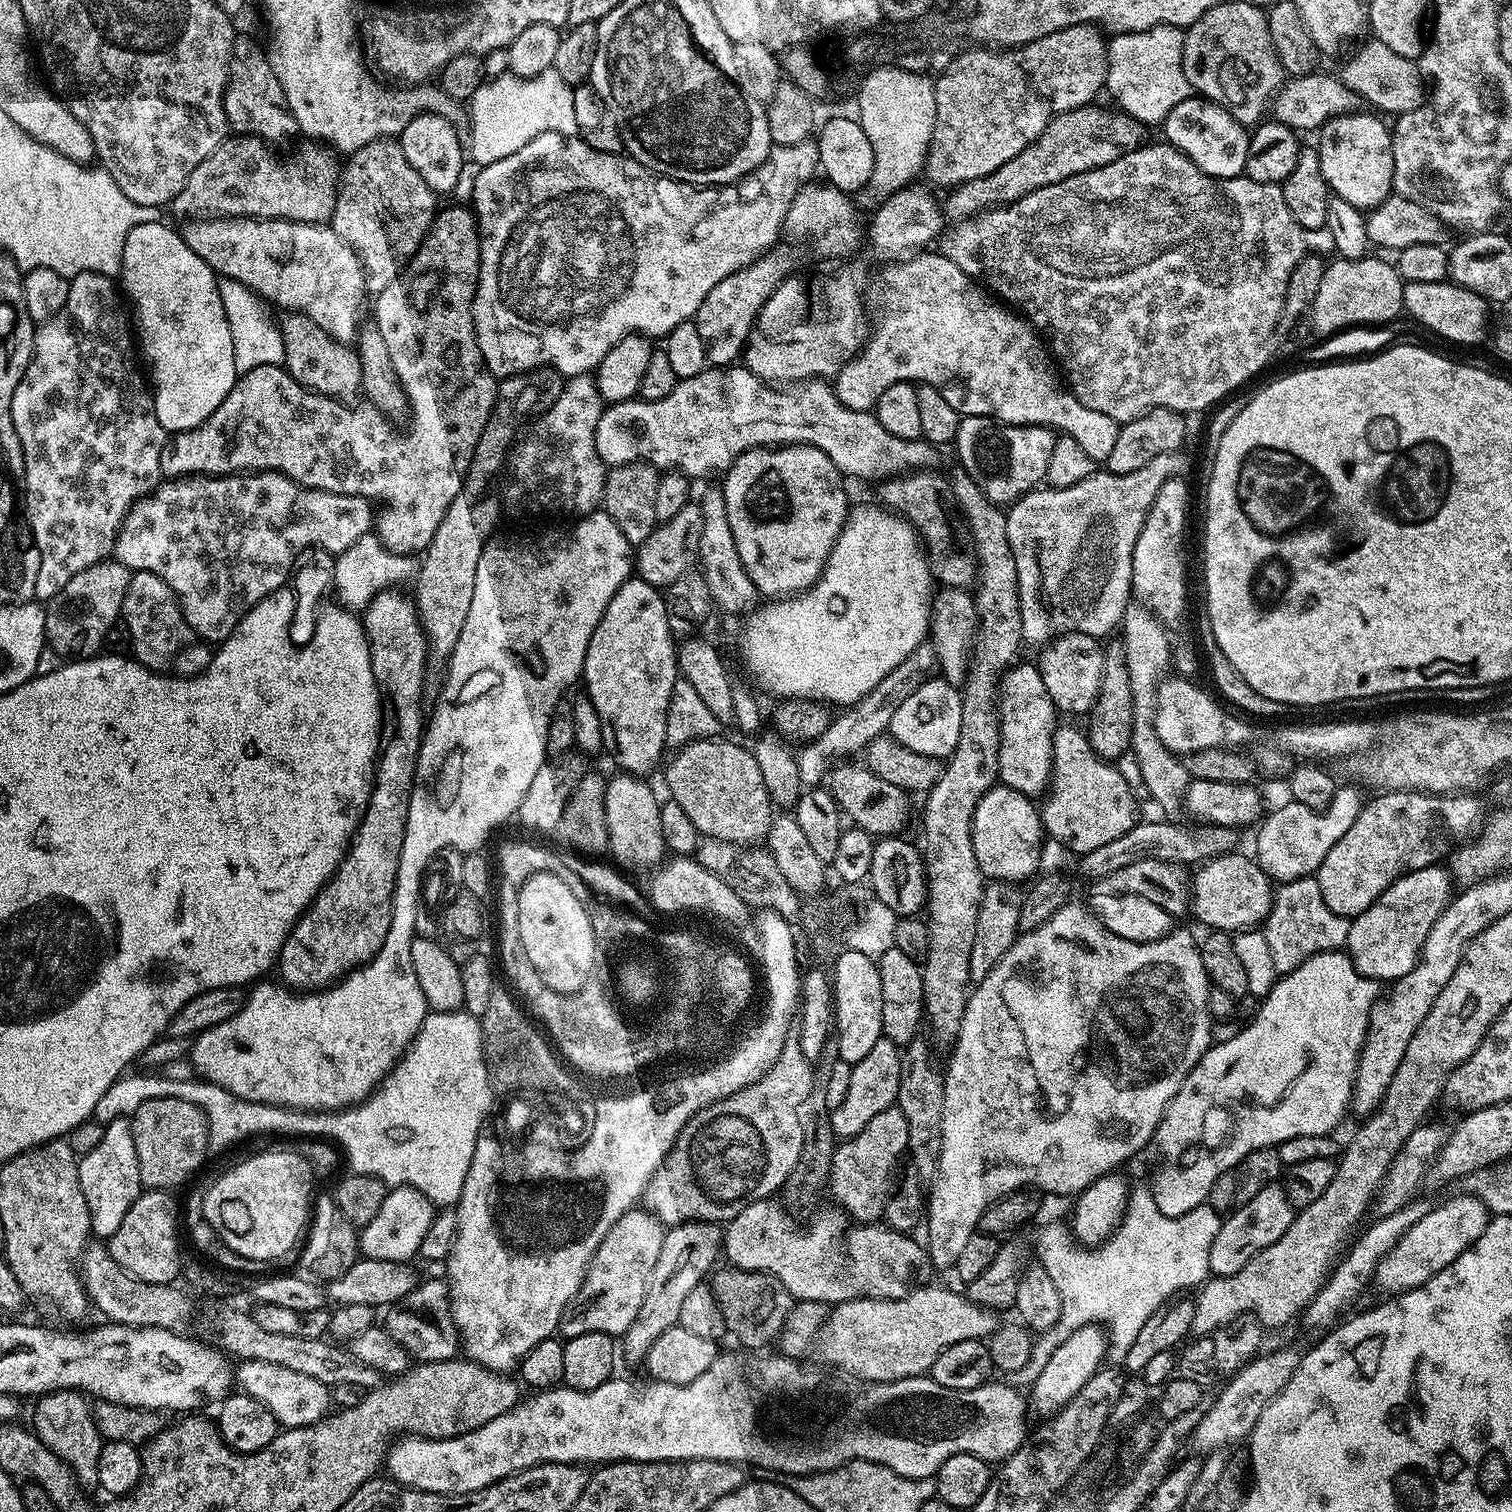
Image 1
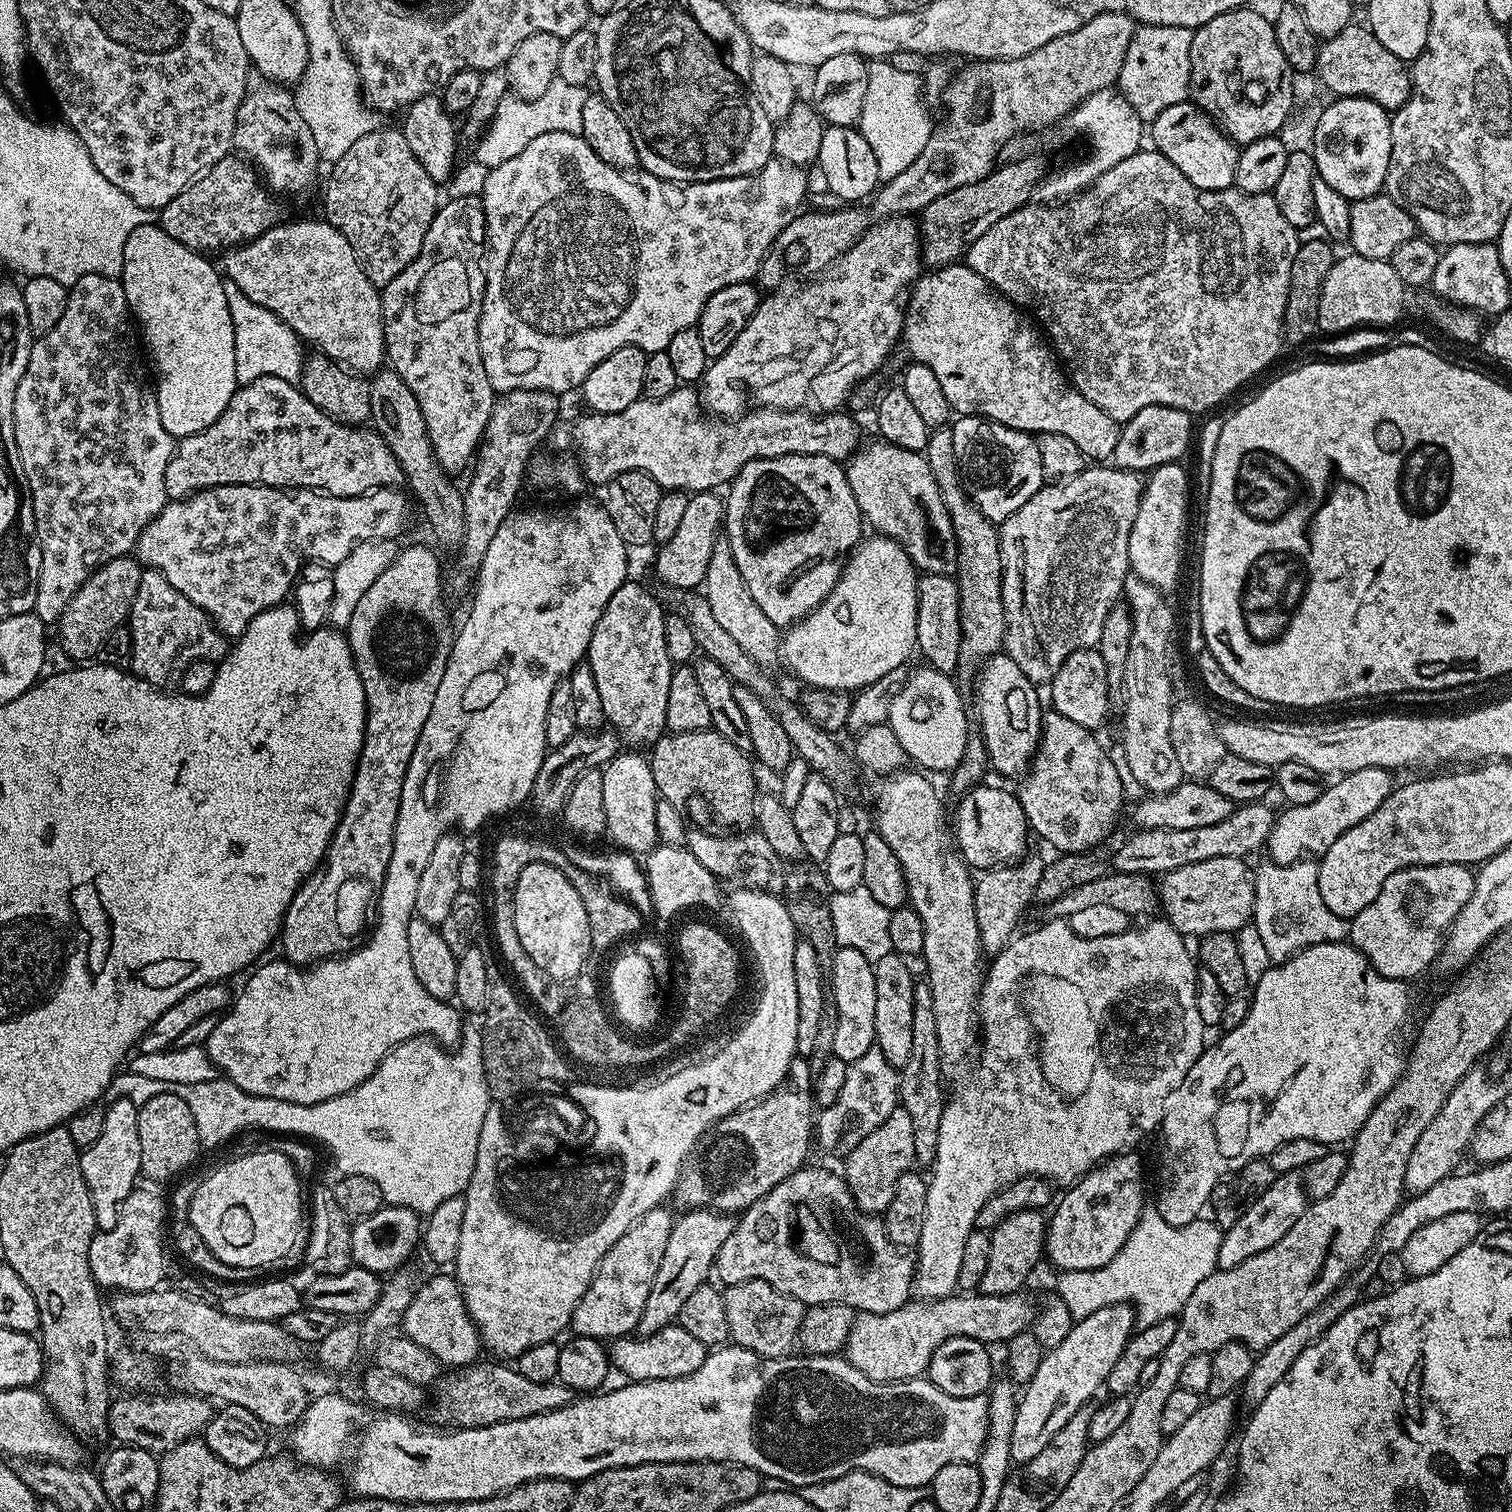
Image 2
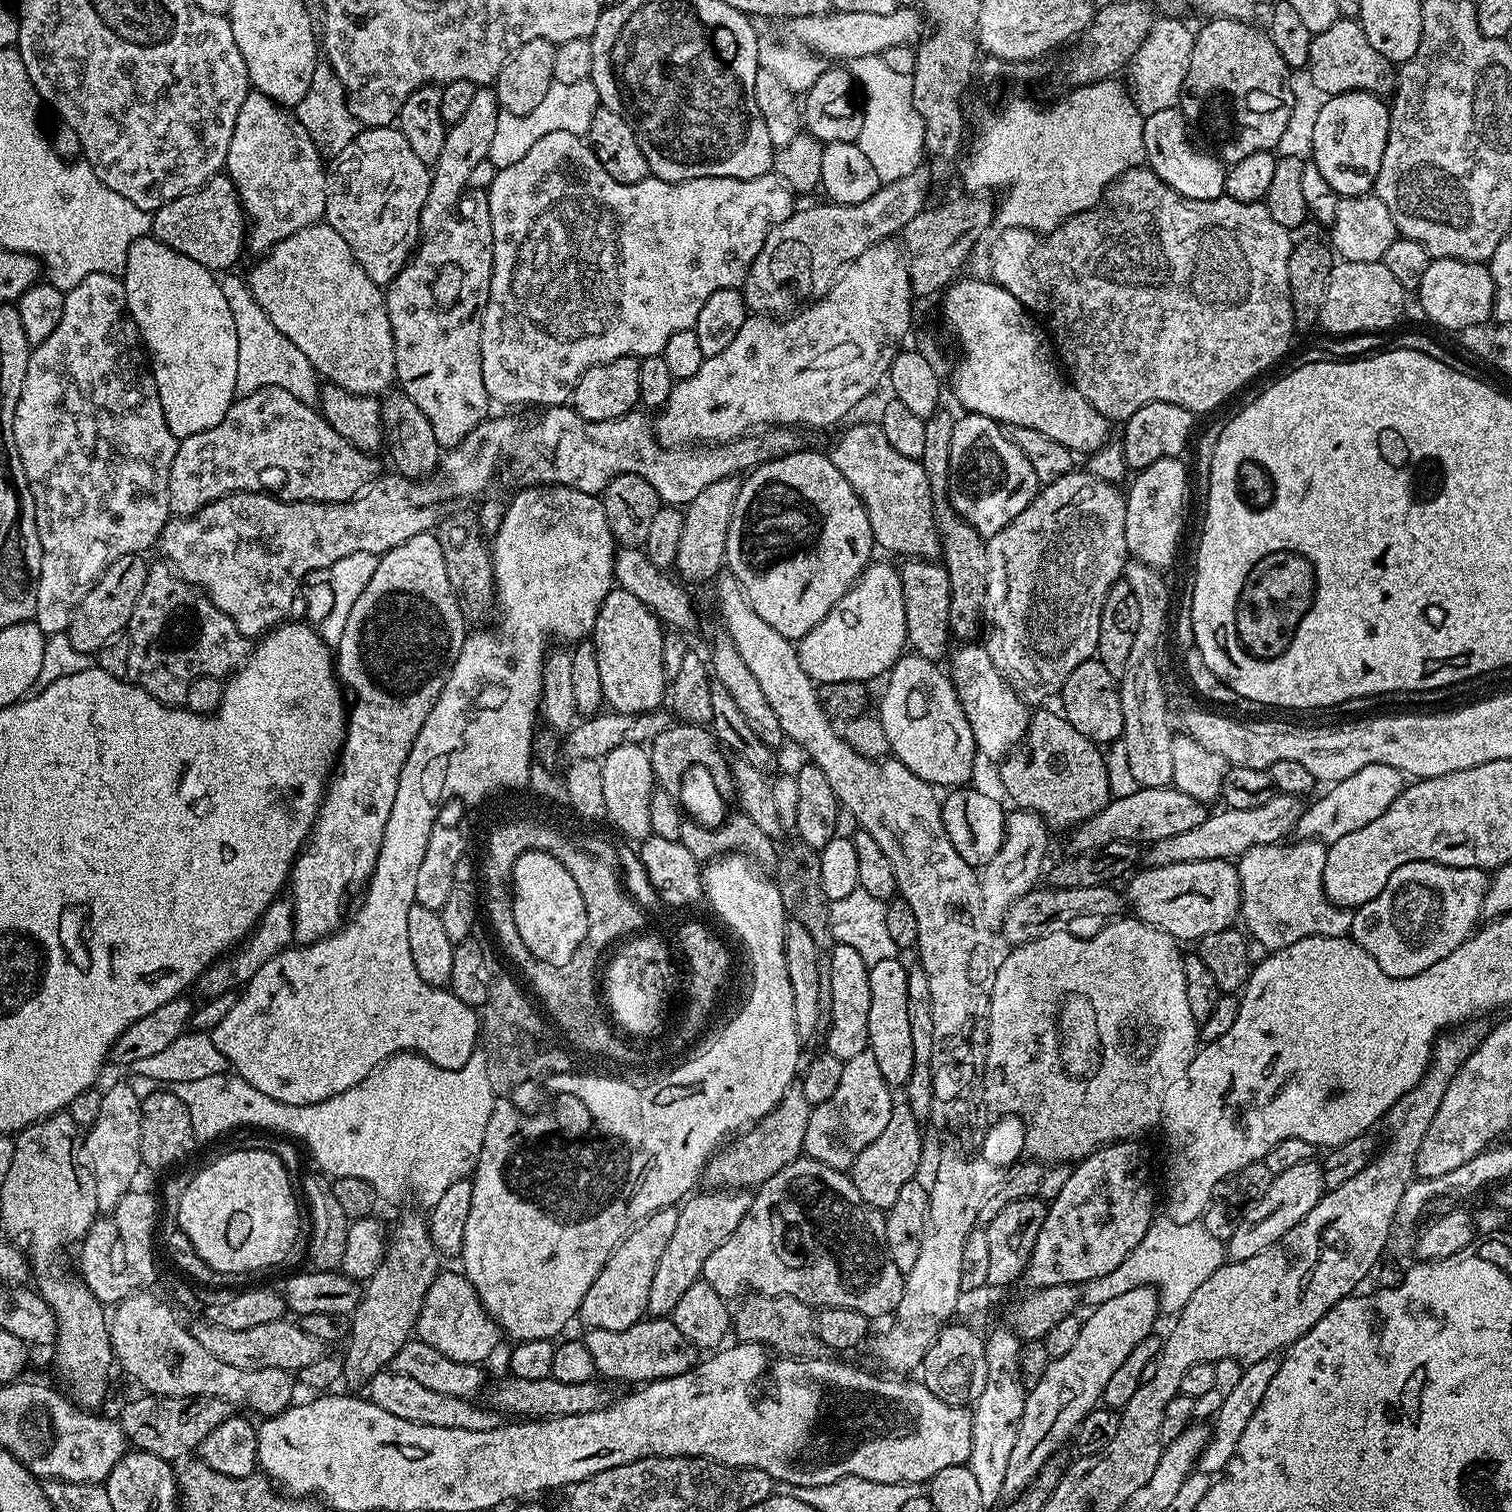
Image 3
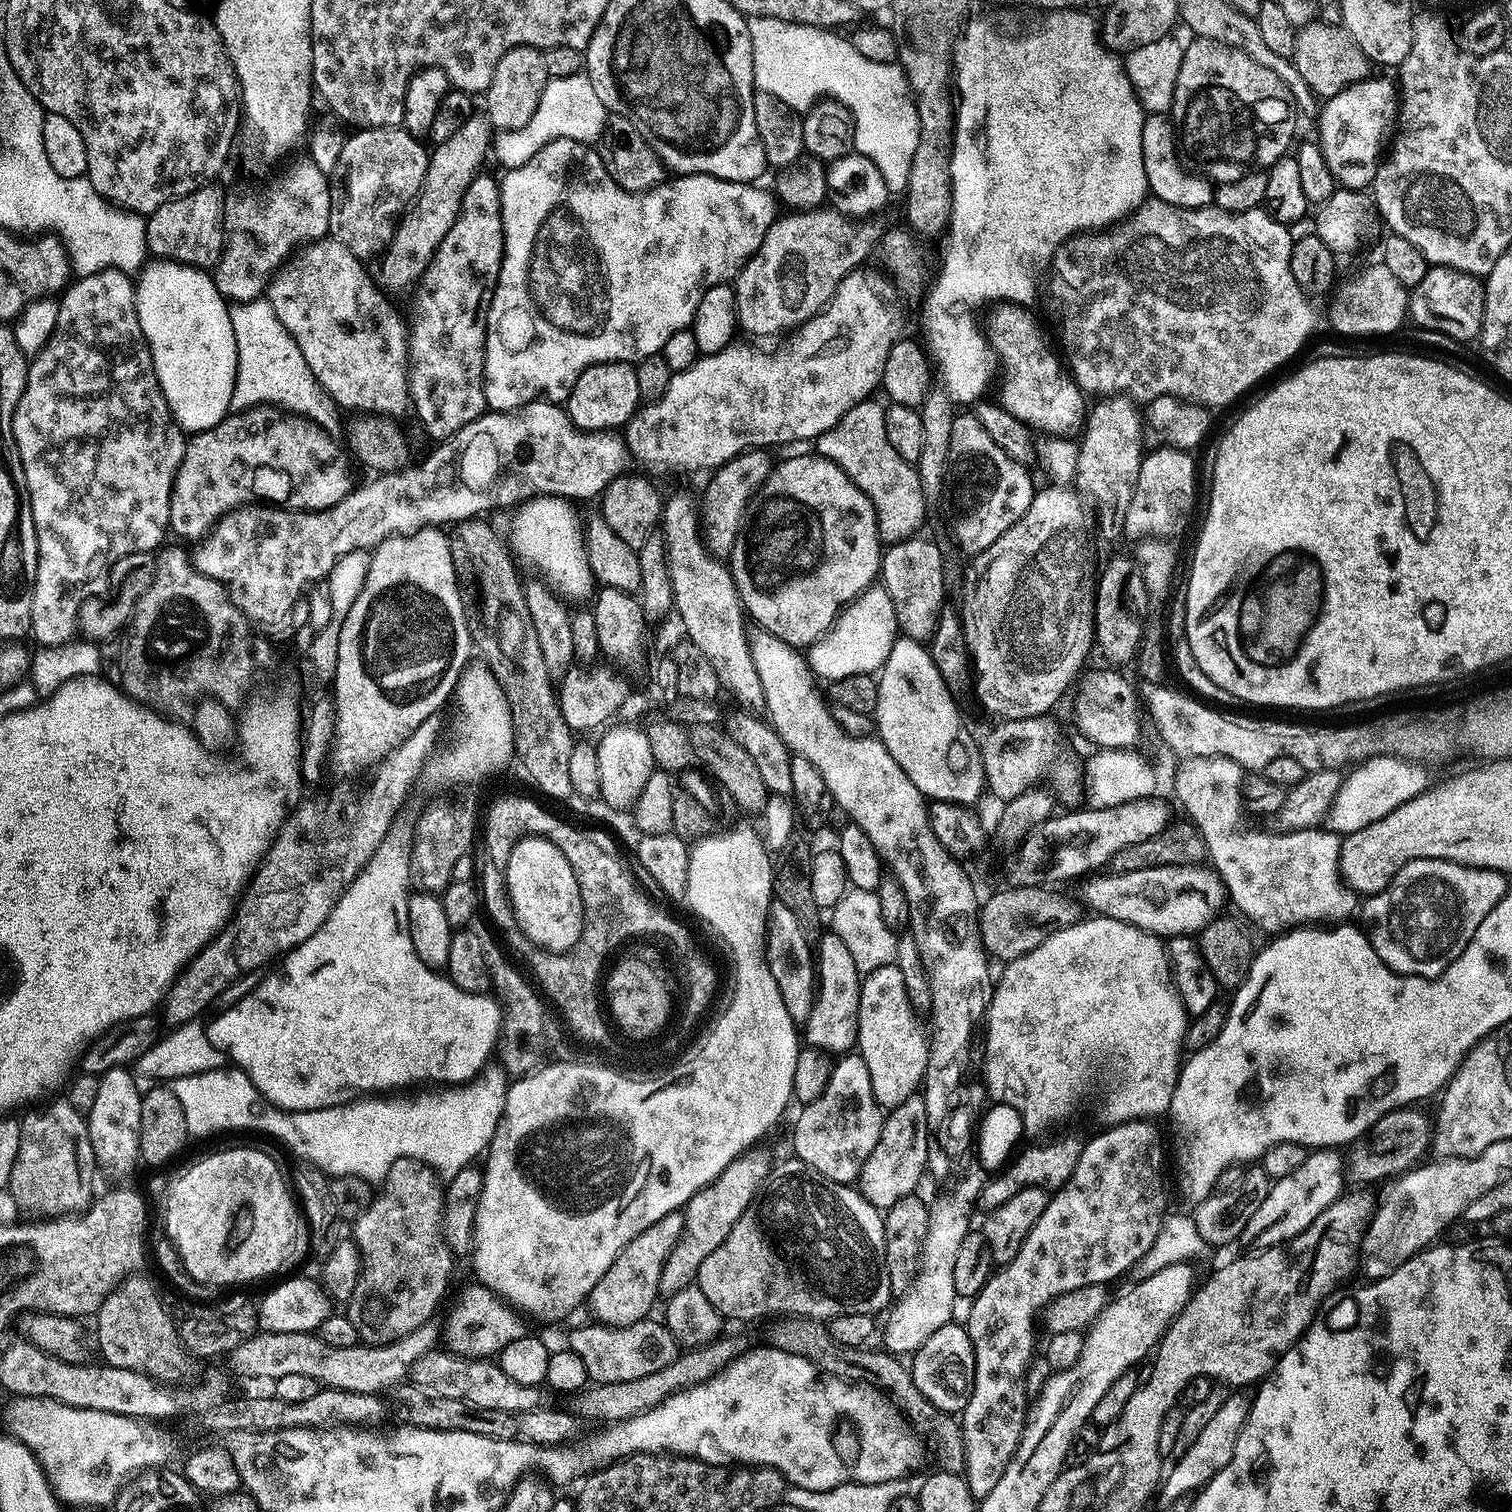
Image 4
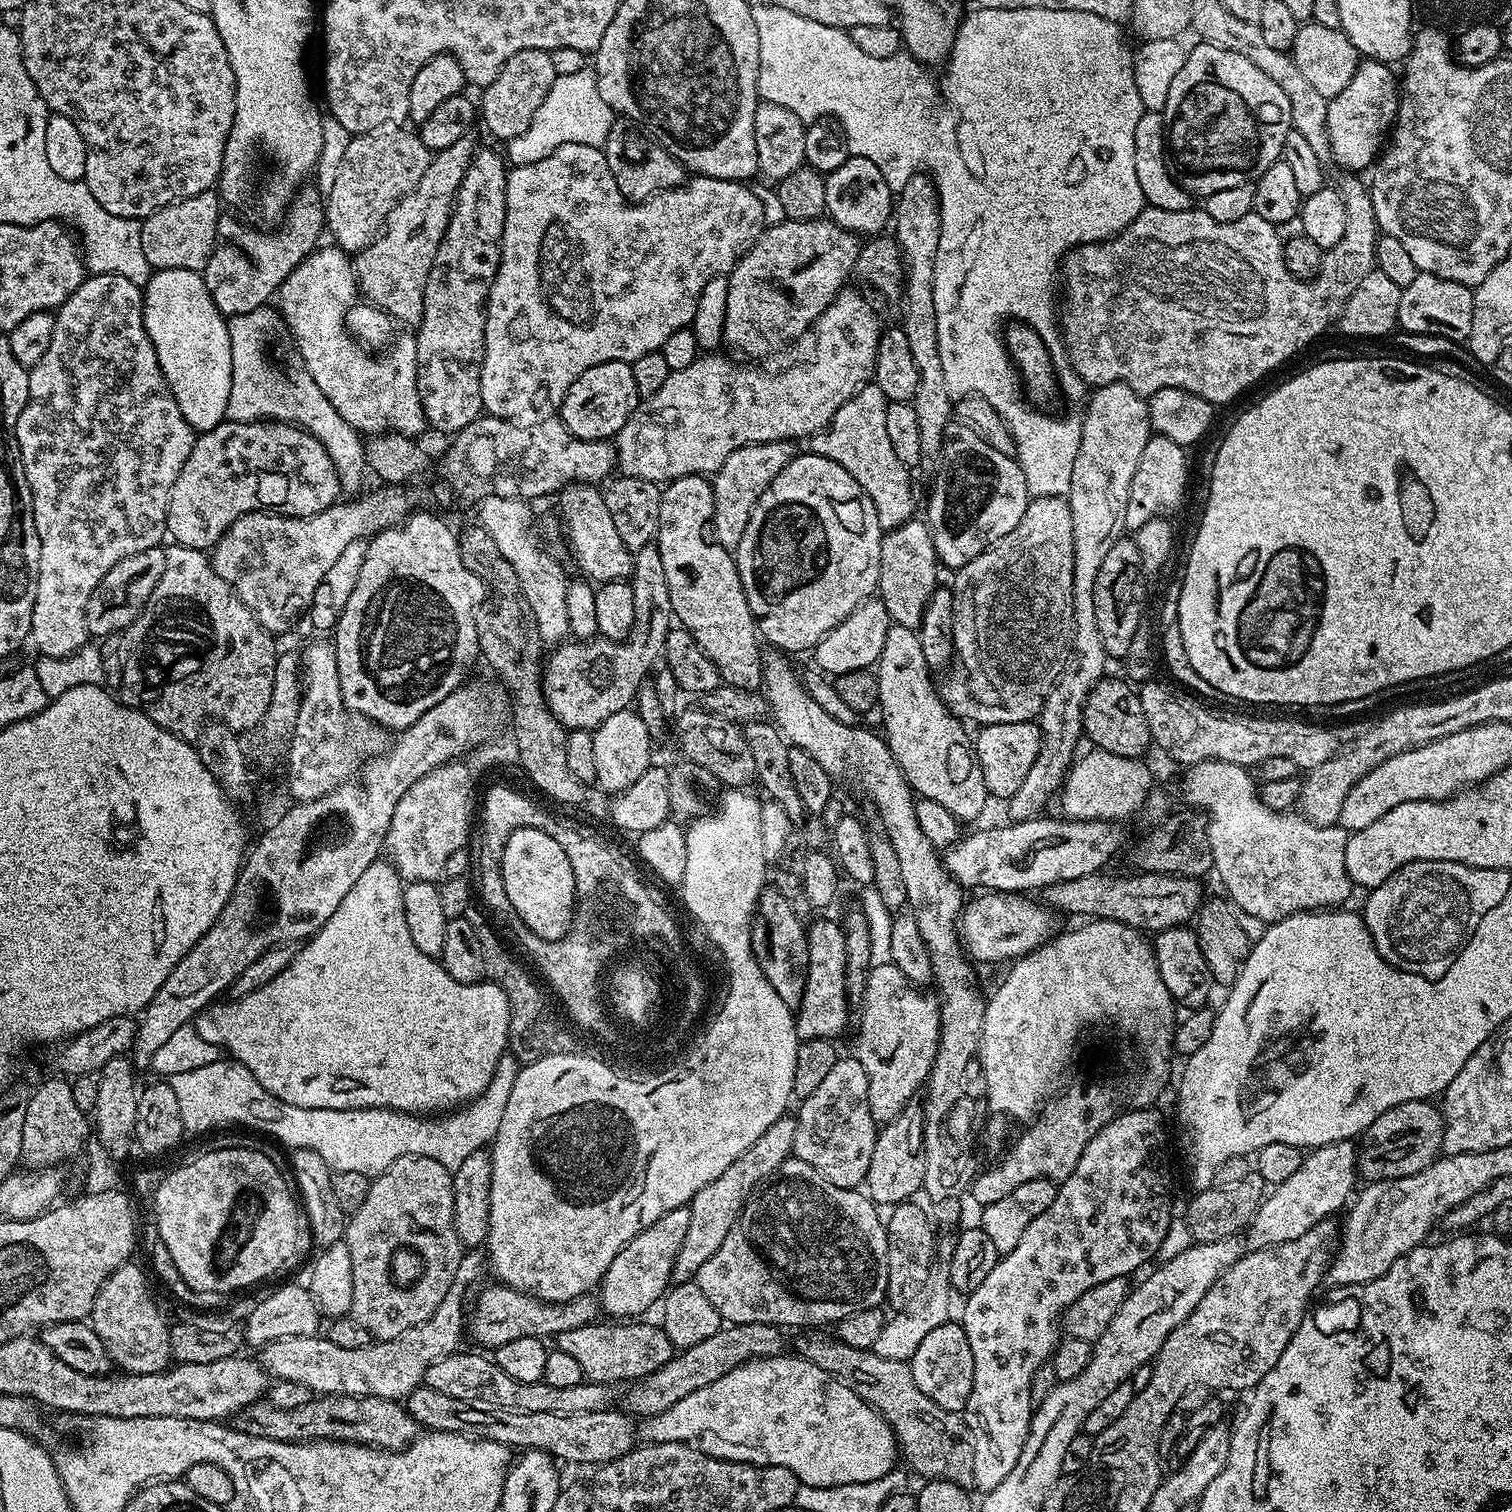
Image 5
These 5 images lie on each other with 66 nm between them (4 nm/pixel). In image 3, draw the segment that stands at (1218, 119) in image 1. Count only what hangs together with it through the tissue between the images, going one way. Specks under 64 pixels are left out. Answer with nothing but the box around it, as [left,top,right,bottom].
[1144,107,1225,200]

